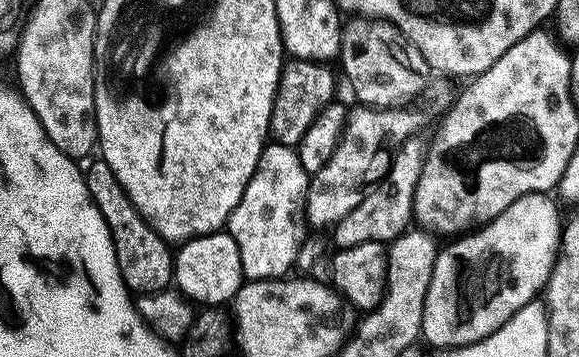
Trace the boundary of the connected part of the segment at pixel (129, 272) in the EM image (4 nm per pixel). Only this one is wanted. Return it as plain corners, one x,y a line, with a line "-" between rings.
103,161
89,162
86,167
84,180
92,202
98,205
106,225
110,229
110,237
116,254
116,264
122,273
122,281
128,286
129,292
137,296
156,294
169,290
173,282
174,251
168,240
148,224
148,220
141,215
140,210
130,201
126,189
118,181
114,169

